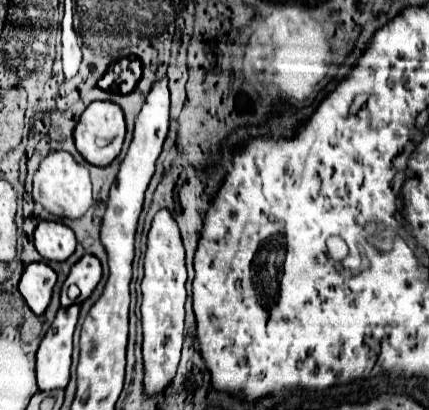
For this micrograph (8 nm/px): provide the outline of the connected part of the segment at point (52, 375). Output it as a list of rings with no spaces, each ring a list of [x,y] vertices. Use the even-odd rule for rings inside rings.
[[[81,305],[59,309],[51,329],[43,337],[37,351],[37,385],[39,391],[65,389],[69,381],[71,351],[73,351],[73,331],[79,319]]]

